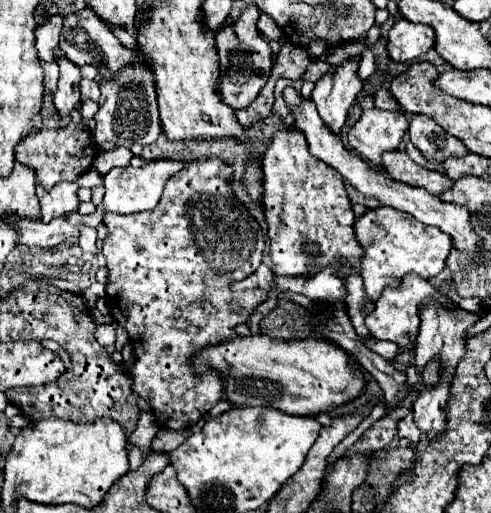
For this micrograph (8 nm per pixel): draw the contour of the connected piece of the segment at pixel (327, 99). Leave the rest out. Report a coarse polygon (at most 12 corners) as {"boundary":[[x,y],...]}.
{"boundary":[[359,56],[325,74],[311,94],[337,136],[363,86]]}

